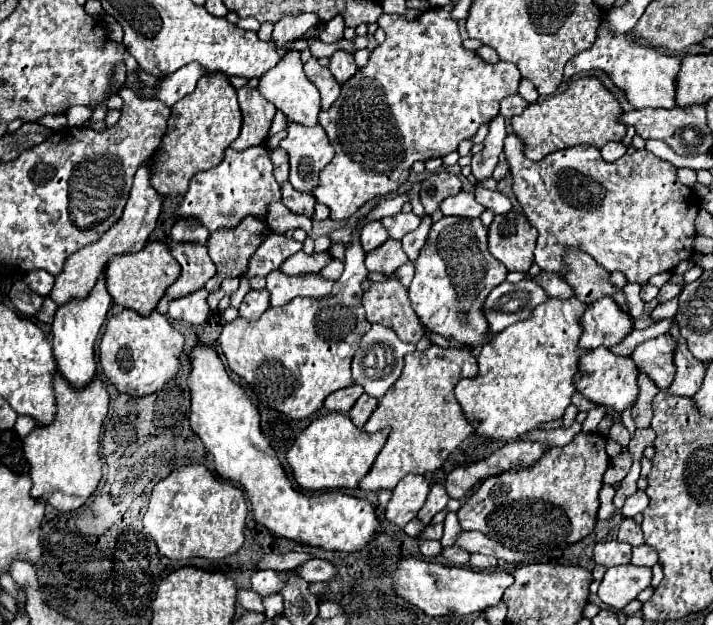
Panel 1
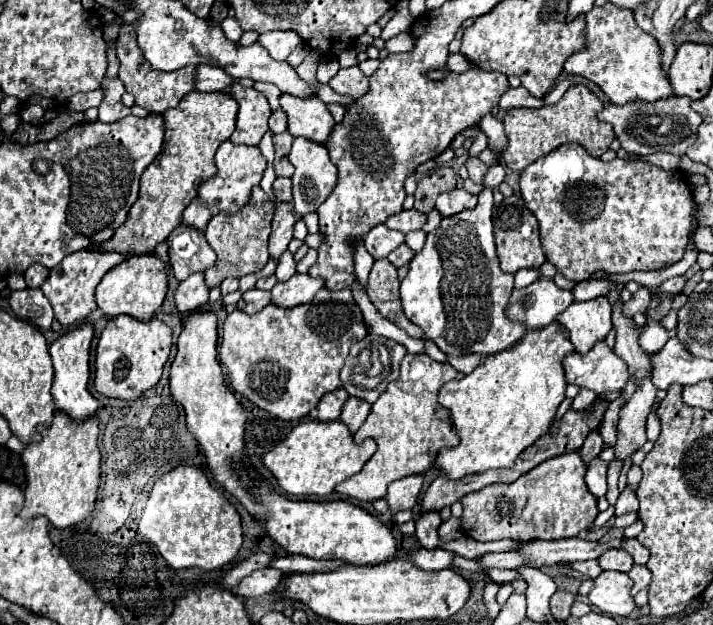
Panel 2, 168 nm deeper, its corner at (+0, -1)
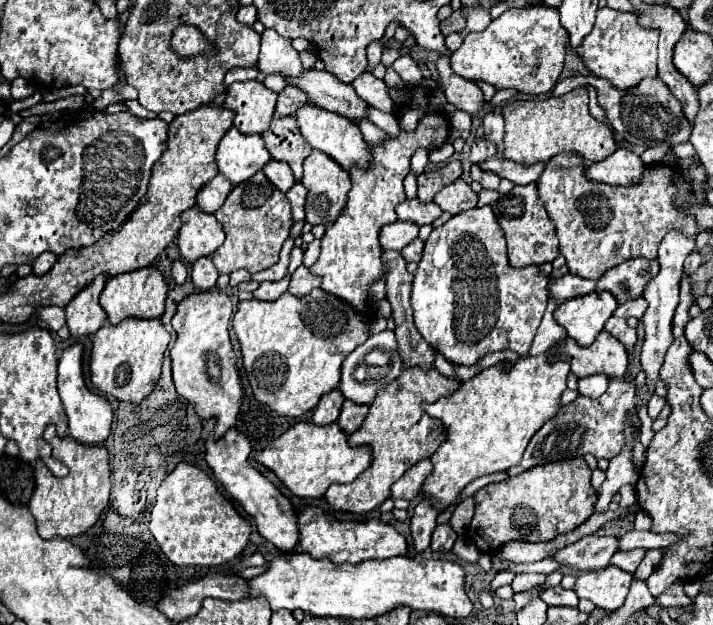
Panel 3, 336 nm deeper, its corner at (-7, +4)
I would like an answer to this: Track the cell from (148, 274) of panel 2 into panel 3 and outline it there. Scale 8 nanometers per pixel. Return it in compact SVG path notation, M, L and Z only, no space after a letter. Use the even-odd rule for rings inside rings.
M147 266L137 272L127 272L127 274L109 278L101 292L99 302L107 314L109 324L117 326L125 318L141 318L141 320L159 318L165 308L165 298L167 298L167 282L165 282L163 274L155 266Z

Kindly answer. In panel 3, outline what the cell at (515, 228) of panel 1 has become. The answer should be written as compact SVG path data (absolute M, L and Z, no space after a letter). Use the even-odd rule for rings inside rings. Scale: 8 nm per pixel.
M537 184L513 186L513 190L509 194L499 196L499 200L491 204L491 210L493 210L499 226L505 230L511 266L523 268L523 266L531 266L531 264L545 264L545 262L553 262L559 256L559 242L557 242L555 226L553 226L551 218L547 216L547 210L539 202Z

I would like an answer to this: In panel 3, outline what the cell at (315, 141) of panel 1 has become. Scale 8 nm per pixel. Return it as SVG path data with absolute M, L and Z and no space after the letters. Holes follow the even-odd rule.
M315 150L311 152L311 158L307 158L307 162L303 164L303 170L305 170L305 174L303 174L301 184L309 190L307 204L305 204L305 214L307 214L305 220L311 226L317 226L317 224L331 226L347 204L347 192L351 188L349 174L345 170L341 170L341 166L333 158L327 158L327 154L317 154Z

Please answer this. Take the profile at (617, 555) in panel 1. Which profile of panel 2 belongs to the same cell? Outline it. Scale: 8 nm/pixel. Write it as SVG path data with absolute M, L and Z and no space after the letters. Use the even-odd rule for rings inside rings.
M608 549L598 557L598 563L602 569L612 569L612 571L630 571L632 567L632 555L626 553L624 549Z

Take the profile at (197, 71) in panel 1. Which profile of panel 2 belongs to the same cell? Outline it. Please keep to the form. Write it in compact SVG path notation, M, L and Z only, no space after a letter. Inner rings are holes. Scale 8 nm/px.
M196 65L194 69L194 89L196 91L224 91L234 79L220 67Z

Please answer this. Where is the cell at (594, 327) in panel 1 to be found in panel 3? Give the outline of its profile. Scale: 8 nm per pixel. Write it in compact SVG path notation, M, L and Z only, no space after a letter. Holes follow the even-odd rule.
M591 292L561 302L555 310L555 322L563 326L567 336L573 338L579 346L589 346L603 330L603 324L609 320L615 308L617 300L613 294Z

